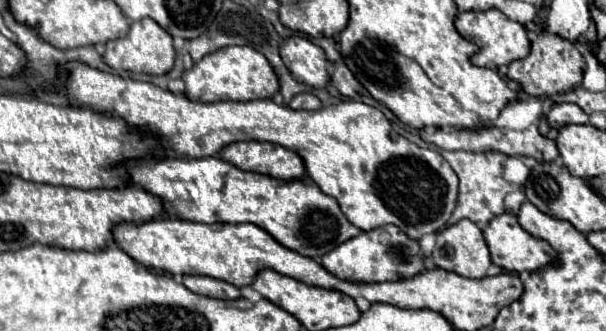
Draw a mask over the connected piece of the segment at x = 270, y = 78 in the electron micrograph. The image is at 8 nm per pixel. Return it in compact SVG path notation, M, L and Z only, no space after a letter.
M225 46L213 54L203 56L201 62L197 62L191 70L183 74L183 82L187 86L187 98L199 102L247 102L257 98L271 98L275 92L279 92L279 78L275 70L269 66L267 58L251 46Z

